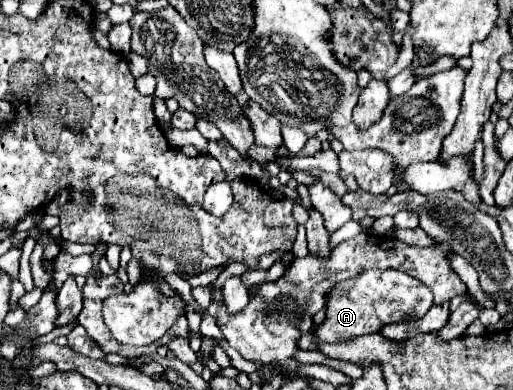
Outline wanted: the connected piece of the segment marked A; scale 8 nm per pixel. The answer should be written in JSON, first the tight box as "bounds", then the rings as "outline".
{"bounds":[316,270,434,344],"outline":[[[364,270],[350,280],[338,282],[326,292],[326,318],[316,328],[320,344],[356,340],[362,334],[380,332],[386,324],[416,324],[432,308],[434,298],[428,286],[398,270]]]}

